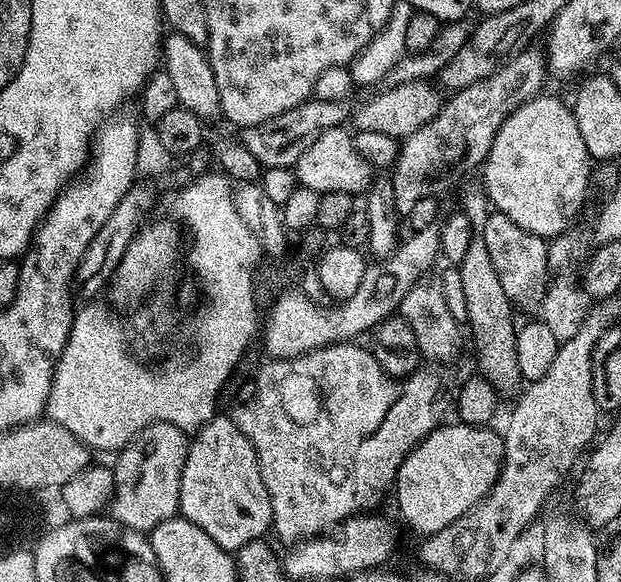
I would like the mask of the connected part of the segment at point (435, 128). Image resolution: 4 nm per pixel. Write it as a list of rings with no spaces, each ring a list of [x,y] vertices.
[[[531,48],[520,52],[508,64],[501,66],[492,76],[484,80],[476,80],[476,84],[468,84],[468,88],[455,90],[443,101],[440,112],[424,128],[412,132],[412,136],[401,139],[398,148],[398,159],[392,167],[394,179],[394,191],[396,192],[396,204],[399,215],[409,216],[412,212],[412,204],[416,200],[433,198],[439,192],[442,181],[449,176],[453,170],[470,170],[473,166],[481,167],[486,161],[492,148],[492,140],[496,140],[496,132],[516,112],[516,108],[523,106],[530,98],[539,93],[542,81],[547,81],[548,71],[546,68],[546,56],[541,49]]]

